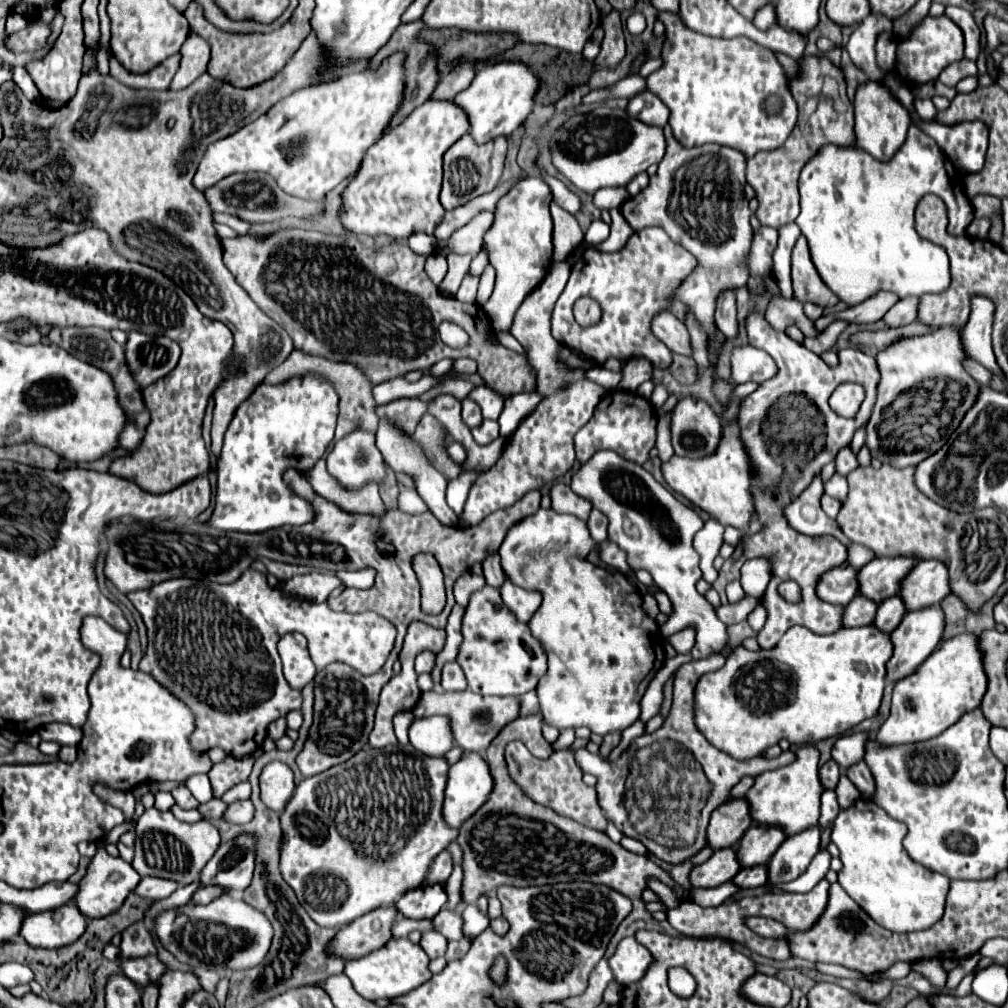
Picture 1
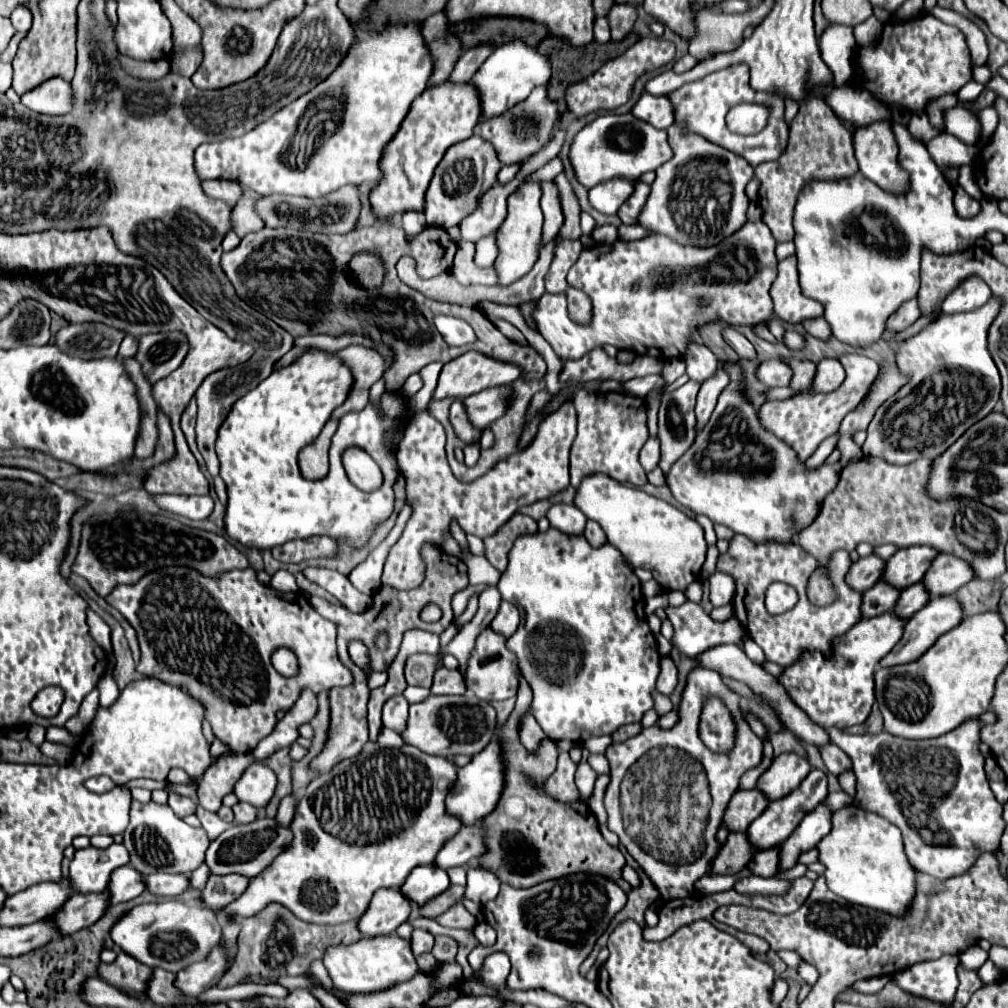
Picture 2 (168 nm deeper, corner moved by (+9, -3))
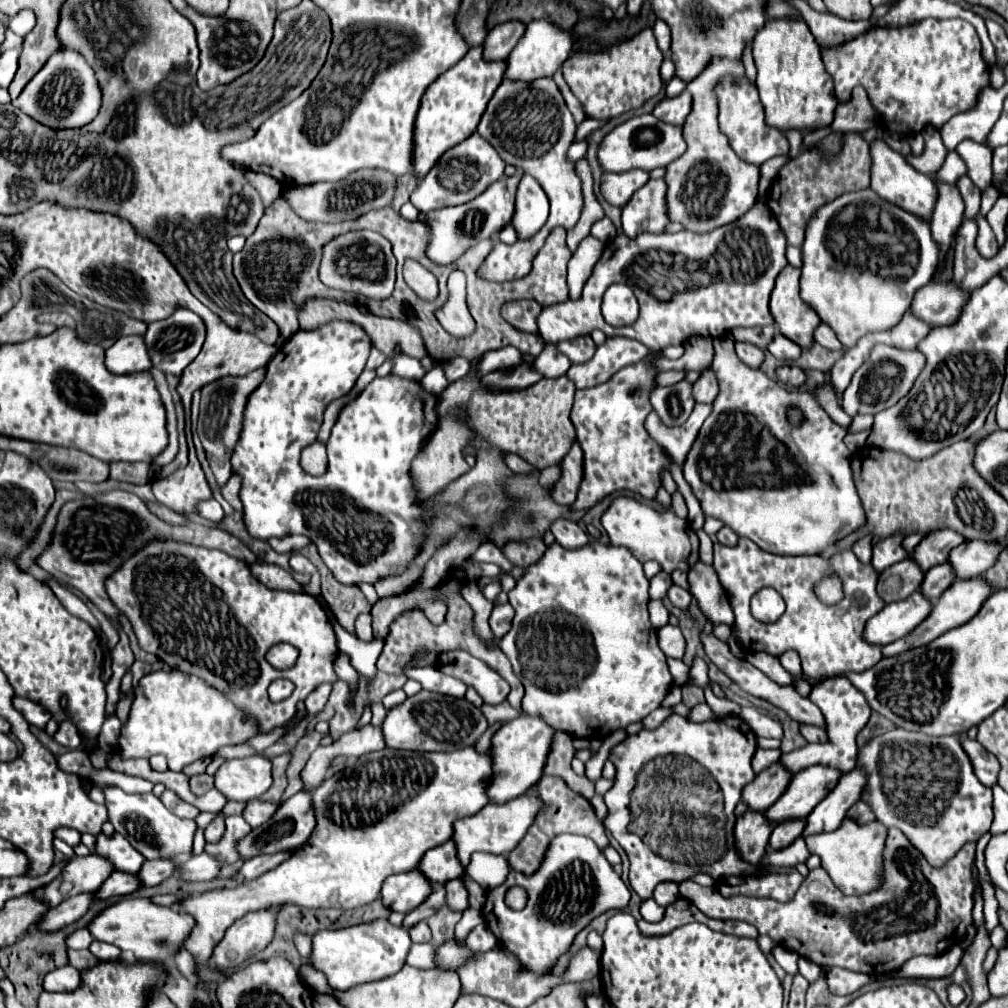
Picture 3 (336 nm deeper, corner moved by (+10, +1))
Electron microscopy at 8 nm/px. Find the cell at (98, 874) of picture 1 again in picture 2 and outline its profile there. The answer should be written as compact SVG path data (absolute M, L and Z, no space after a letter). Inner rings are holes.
M125 865L111 875L111 883L107 889L111 893L111 903L129 901L145 891L145 879L141 873L137 873L137 869Z

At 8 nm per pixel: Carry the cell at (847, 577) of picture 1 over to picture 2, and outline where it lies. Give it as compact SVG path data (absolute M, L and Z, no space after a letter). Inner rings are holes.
M869 555L853 563L853 567L847 573L847 583L855 591L863 593L865 589L871 589L883 575L885 571L885 561L877 555Z

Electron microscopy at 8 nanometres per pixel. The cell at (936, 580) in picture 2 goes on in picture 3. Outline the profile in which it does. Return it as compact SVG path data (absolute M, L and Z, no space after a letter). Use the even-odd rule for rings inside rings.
M964 541L962 545L950 551L948 563L952 565L952 571L958 579L980 577L984 571L988 571L994 565L1002 549L1004 543L992 545L988 541Z

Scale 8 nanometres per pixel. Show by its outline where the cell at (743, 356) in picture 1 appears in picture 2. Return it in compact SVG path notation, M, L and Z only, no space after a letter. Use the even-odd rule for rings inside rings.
M769 359L759 365L757 377L761 383L765 383L769 387L787 387L793 377L793 371L789 369L787 363L783 363L779 359Z

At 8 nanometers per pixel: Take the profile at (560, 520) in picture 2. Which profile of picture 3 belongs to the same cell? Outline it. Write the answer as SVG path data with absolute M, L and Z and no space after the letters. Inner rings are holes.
M564 517L556 519L550 525L550 531L554 533L556 541L564 545L564 549L578 549L580 545L588 543L588 533L572 519L564 519Z

